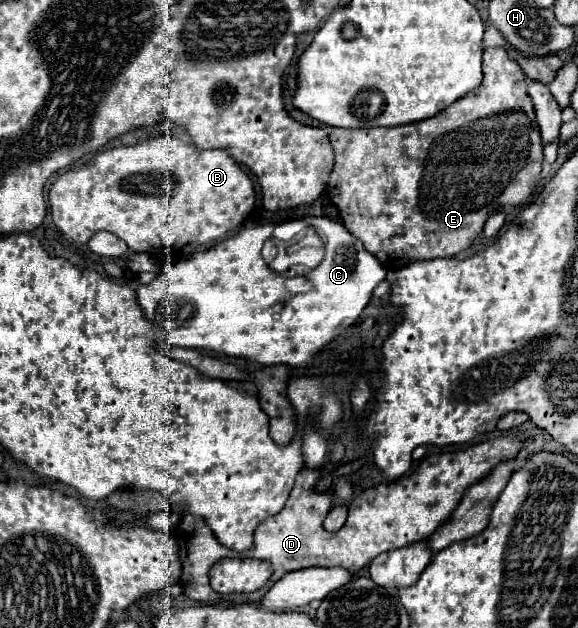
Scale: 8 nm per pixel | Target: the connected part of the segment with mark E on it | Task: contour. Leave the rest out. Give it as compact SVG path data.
M503 47L483 51L483 83L463 95L443 113L401 127L331 129L335 167L327 193L341 213L343 225L363 241L385 269L397 269L413 259L453 257L465 251L483 231L489 215L505 207L527 203L537 185L543 163L543 143L535 121L533 103L527 95L523 69Z

